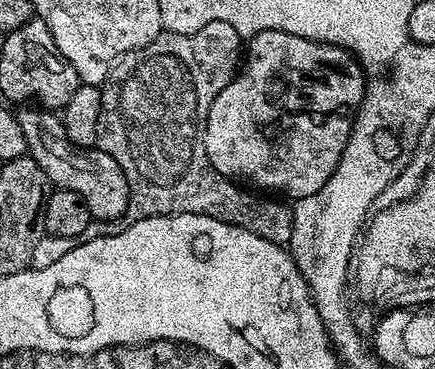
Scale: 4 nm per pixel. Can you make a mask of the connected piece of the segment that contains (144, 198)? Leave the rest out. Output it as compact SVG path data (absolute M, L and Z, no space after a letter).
M215 20L202 26L202 30L194 30L190 34L161 31L154 42L120 57L113 64L100 88L96 147L110 154L110 158L118 162L122 174L126 174L126 182L130 186L126 213L129 221L145 220L151 216L198 214L206 218L218 218L218 222L233 224L242 230L250 230L250 234L258 234L272 244L288 246L293 243L296 217L287 203L264 194L253 194L237 186L211 168L206 158L204 131L210 106L214 106L214 98L218 98L218 94L222 94L224 87L237 75L241 60L242 37L238 30L234 30L230 22Z

